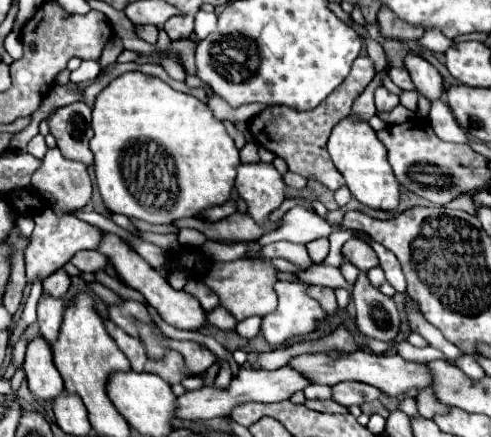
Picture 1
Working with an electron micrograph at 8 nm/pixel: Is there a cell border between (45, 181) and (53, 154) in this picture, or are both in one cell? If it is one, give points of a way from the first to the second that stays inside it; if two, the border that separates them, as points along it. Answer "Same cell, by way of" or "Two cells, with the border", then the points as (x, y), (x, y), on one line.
Same cell, by way of (51, 169)

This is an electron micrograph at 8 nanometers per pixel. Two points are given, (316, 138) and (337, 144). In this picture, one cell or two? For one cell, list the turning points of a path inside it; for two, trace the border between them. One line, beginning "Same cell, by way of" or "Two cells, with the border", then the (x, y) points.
Two cells, with the border (345, 186), (342, 173), (336, 169), (328, 153), (327, 142), (332, 129), (344, 117), (348, 117), (351, 114)

